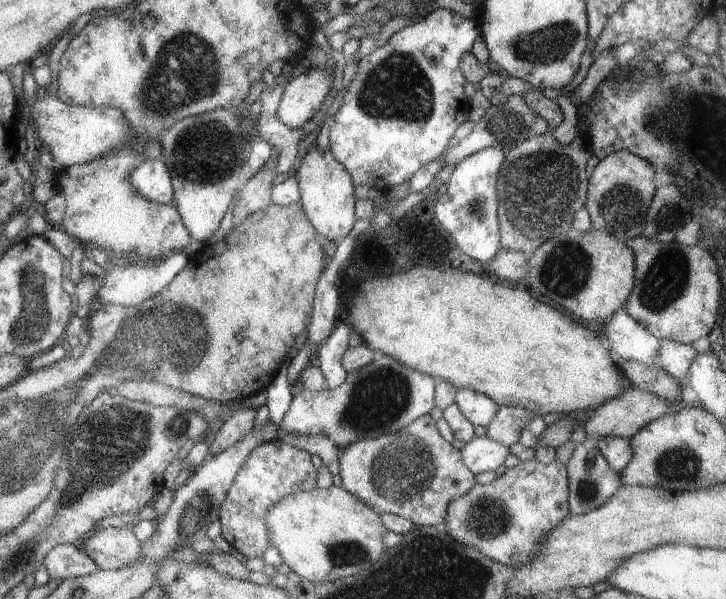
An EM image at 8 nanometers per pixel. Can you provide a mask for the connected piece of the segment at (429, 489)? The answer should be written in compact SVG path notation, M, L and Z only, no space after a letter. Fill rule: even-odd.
M425 413L408 422L396 433L360 438L344 446L338 454L340 487L378 515L391 513L411 521L415 527L440 528L448 504L467 492L475 483L475 477L464 466L460 452L437 433L435 422Z

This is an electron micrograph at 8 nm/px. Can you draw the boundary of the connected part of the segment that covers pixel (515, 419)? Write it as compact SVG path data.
M503 405L485 426L485 438L503 446L518 442L521 429L532 419L533 414L523 408Z

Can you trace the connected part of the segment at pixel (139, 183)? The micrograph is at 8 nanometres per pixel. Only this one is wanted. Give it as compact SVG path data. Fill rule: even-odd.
M160 158L139 163L126 178L136 195L154 203L172 202L172 186L166 165Z

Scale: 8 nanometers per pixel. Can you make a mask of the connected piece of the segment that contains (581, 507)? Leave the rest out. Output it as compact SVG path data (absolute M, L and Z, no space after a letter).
M593 439L576 443L572 456L565 466L568 478L566 503L572 515L585 514L598 509L621 485L620 474L608 467Z

